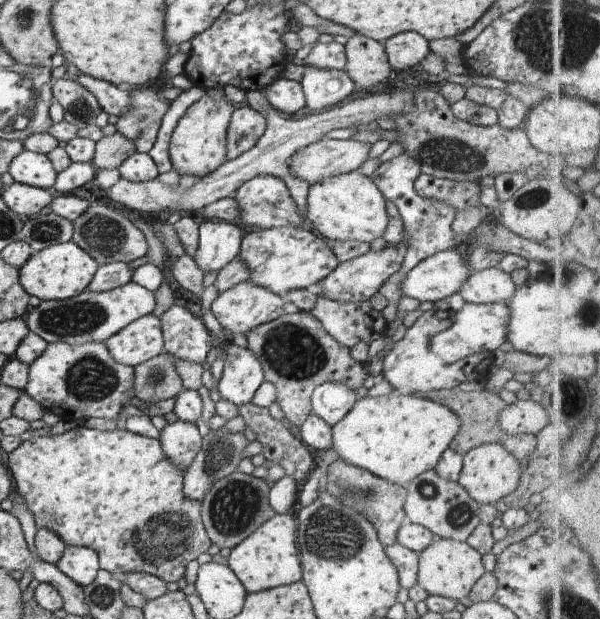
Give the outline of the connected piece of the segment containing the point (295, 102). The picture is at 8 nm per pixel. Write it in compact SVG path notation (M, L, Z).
M278 77L266 89L265 97L270 105L282 113L294 115L305 106L305 95L301 83L285 77Z

